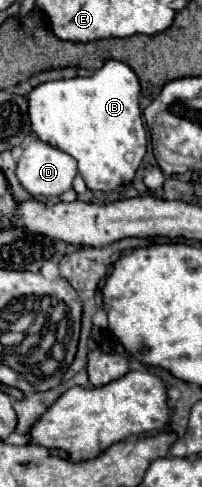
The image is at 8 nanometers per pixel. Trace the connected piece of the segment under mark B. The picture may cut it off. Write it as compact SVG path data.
M106 60L92 76L36 86L28 94L32 132L40 140L74 156L78 172L90 190L110 192L132 182L146 154L148 134L138 98L140 82L134 70L120 60Z

